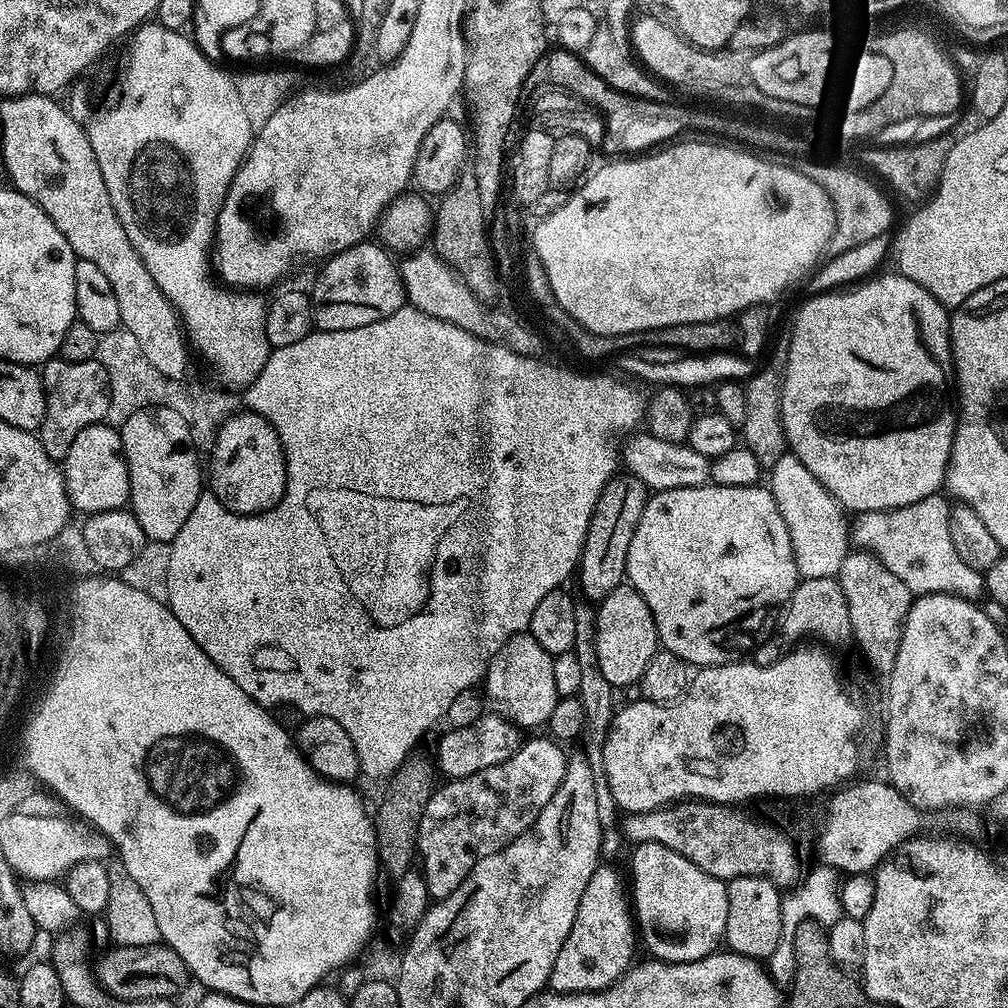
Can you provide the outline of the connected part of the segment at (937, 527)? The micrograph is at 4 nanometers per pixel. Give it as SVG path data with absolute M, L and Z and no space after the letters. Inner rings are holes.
M937 494L910 502L910 506L862 512L851 521L850 540L859 551L879 558L882 566L886 566L894 578L899 578L913 597L950 594L976 602L986 592L984 577L958 558L958 550L954 550L954 542L950 542L949 511L949 501Z

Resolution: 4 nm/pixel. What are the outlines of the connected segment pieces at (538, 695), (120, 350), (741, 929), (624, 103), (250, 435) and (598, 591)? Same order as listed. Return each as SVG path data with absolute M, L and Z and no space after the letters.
M527 631L517 632L498 650L490 662L486 677L486 696L496 703L495 711L508 717L517 728L527 730L547 725L558 699L554 686L554 662L551 654L542 650Z
M115 328L99 335L98 346L95 347L95 358L108 374L108 386L111 390L111 402L107 407L105 421L112 427L119 428L126 419L138 410L146 407L171 407L173 397L164 397L164 387L176 388L178 382L170 379L150 365L142 352L138 338L125 328Z
M743 876L727 881L728 917L723 943L733 952L761 954L772 952L780 944L780 935L786 929L786 917L782 907L782 892L761 876Z
M559 46L553 47L551 52L544 64L545 75L553 83L561 84L561 87L570 88L573 92L585 96L584 102L587 99L592 100L593 109L602 114L602 124L612 124L612 140L620 144L624 154L644 154L671 141L679 135L676 124L690 128L688 116L668 116L668 102L639 100L636 96L628 96L624 92L614 90L606 81L598 78L598 74L594 74L594 70L590 70L590 66L585 64L577 53L568 52Z
M241 410L231 416L218 430L210 459L206 464L207 479L212 479L210 490L231 512L240 516L269 512L284 496L288 471L280 435L258 413Z
M613 475L600 491L598 502L592 511L588 523L588 533L584 539L584 548L580 552L578 577L580 588L585 597L599 602L610 594L619 584L625 583L628 570L628 551L630 538L634 538L634 530L638 526L638 518L642 518L642 510L646 506L650 489L634 475Z

